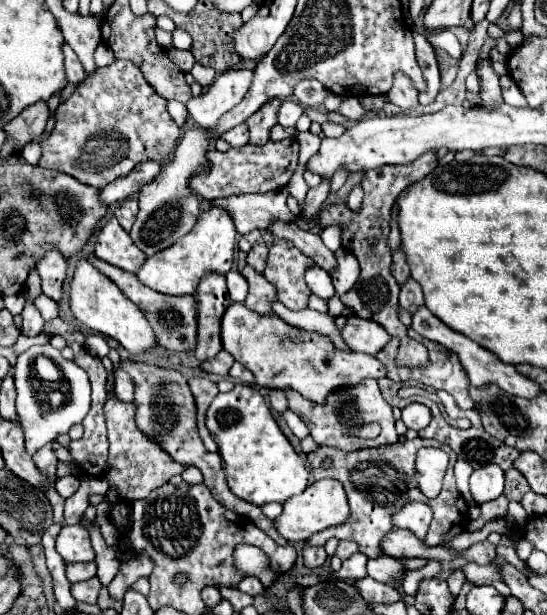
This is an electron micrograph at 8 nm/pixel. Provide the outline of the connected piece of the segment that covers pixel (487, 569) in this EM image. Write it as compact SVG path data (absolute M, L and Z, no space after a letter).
M463 562L463 572L465 572L465 576L467 576L467 580L471 582L471 584L491 584L491 586L495 586L503 596L509 596L509 588L507 588L507 584L503 582L503 578L501 578L501 574L497 572L499 568L491 568L491 566L479 566L479 564L473 564L473 562Z

